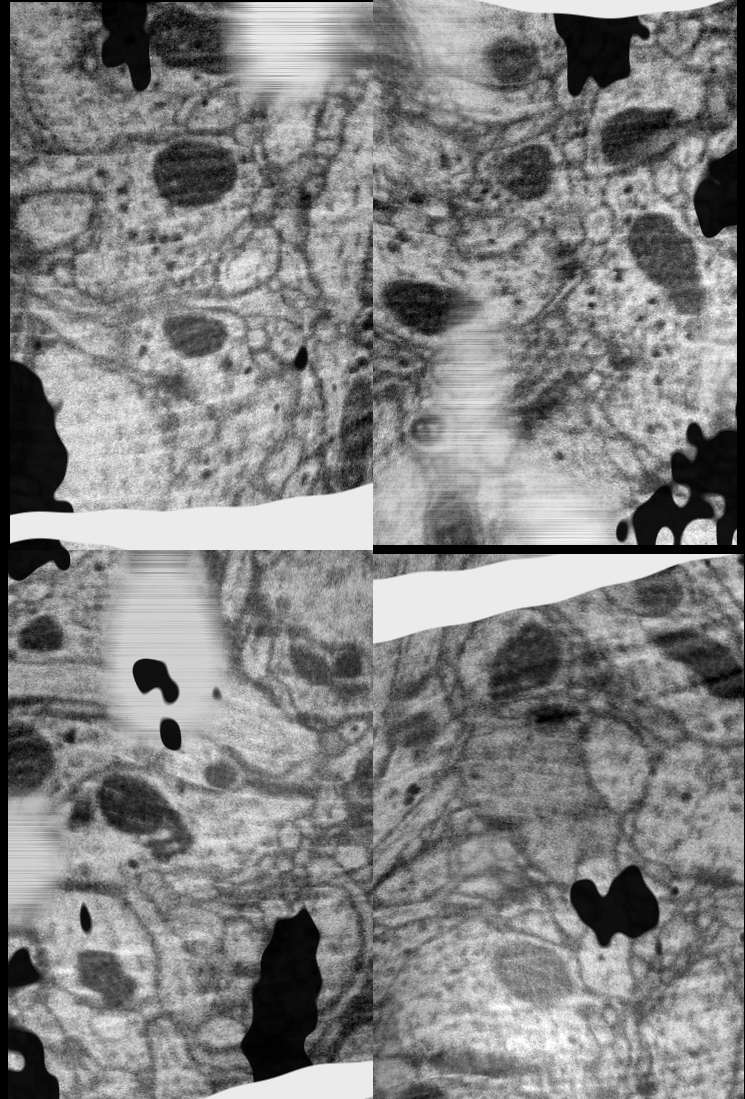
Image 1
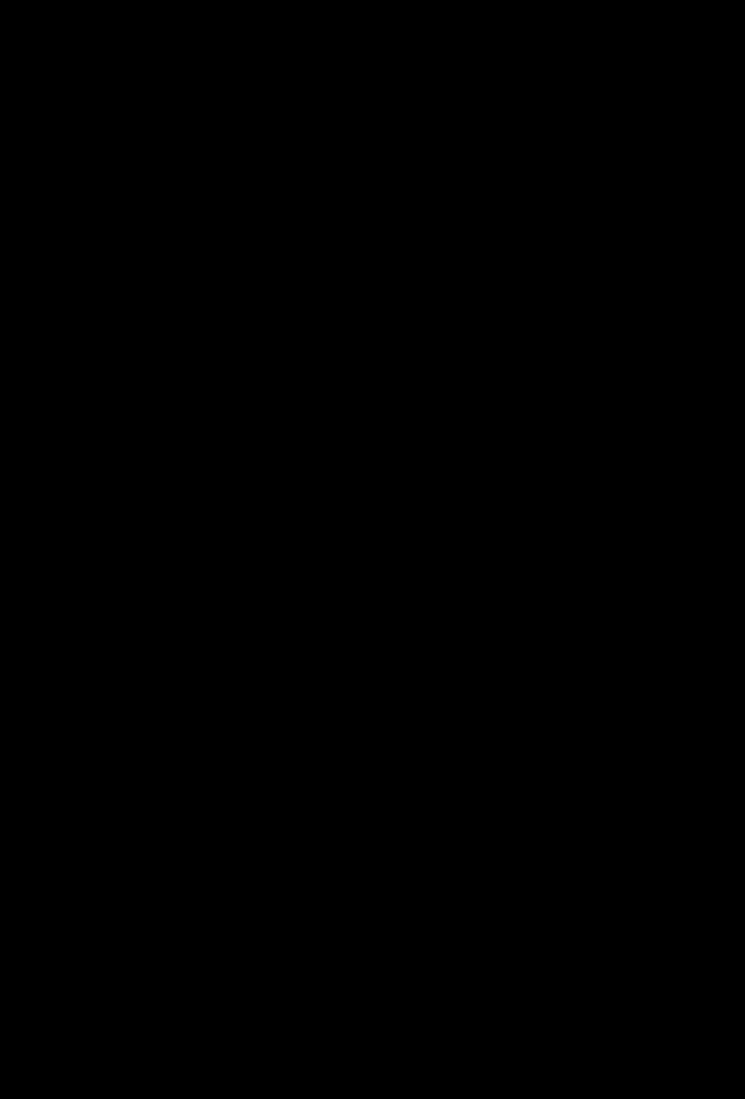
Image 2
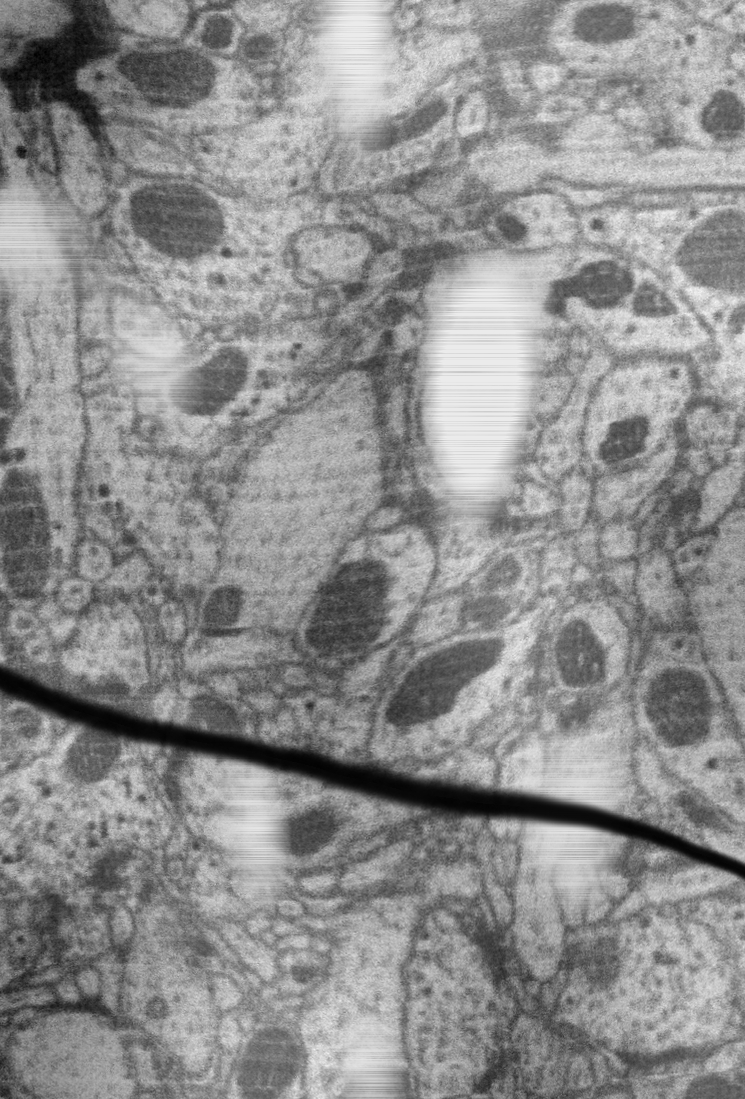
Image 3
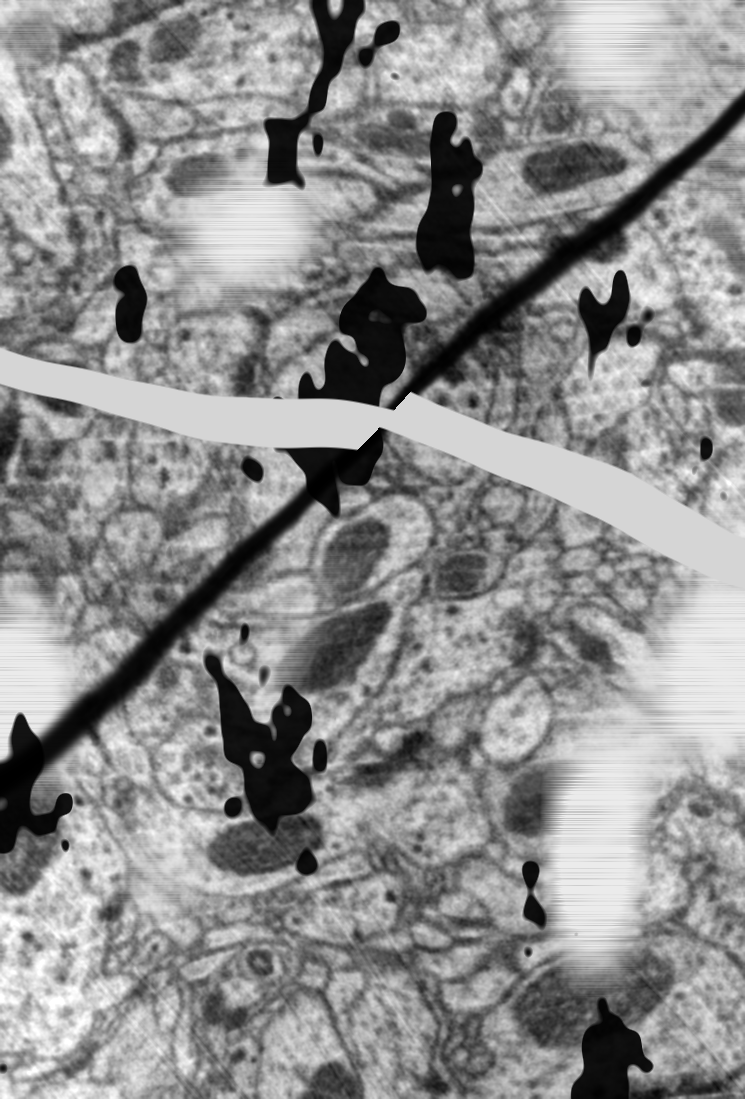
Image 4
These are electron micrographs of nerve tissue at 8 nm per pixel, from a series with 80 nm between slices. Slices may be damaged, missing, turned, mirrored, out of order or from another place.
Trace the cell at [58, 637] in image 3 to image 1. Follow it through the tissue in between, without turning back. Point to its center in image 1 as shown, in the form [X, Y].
[708, 43]

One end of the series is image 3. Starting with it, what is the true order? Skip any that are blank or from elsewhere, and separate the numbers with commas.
3, 1, 4

